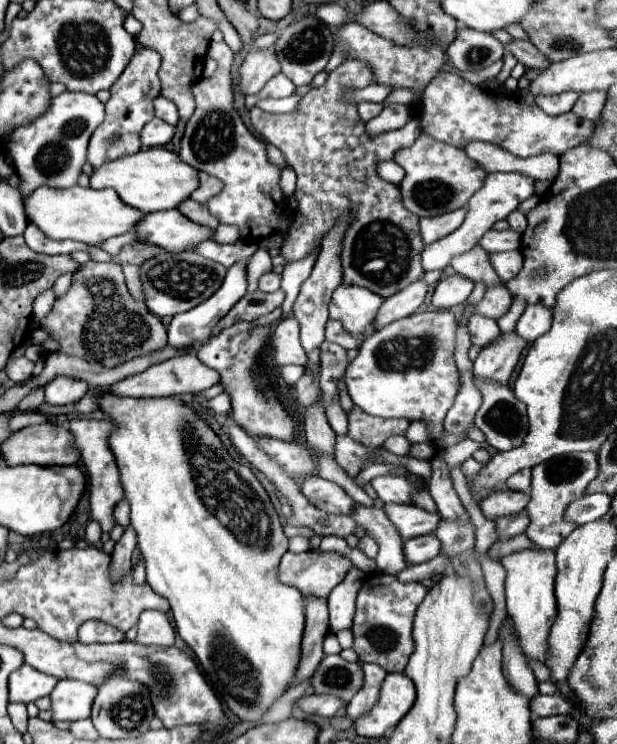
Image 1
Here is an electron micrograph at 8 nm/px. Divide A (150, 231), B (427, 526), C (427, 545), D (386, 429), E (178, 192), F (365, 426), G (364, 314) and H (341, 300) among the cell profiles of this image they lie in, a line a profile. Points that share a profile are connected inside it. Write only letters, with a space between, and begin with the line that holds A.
A
B
C
D F
E
G H

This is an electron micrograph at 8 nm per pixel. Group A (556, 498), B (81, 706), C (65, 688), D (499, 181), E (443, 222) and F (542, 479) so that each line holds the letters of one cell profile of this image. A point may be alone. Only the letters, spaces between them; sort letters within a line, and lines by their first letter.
A F
B C
D
E

